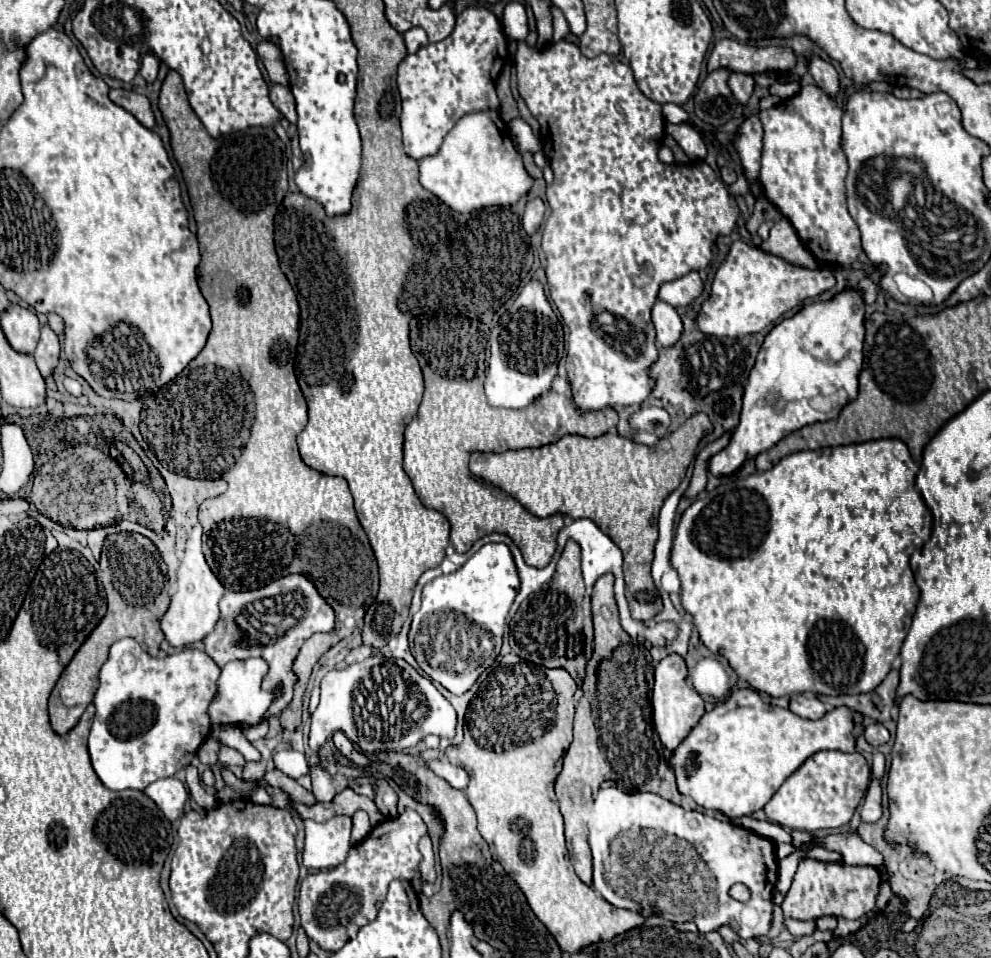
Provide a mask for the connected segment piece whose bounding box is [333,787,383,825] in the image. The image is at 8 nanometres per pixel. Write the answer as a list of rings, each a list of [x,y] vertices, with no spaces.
[[[345,787],[341,793],[337,793],[335,799],[333,799],[333,805],[335,805],[335,813],[337,813],[337,815],[353,815],[355,811],[363,809],[363,811],[369,813],[373,825],[377,825],[377,823],[383,819],[383,815],[377,813],[375,803],[373,803],[369,797],[357,793],[357,791],[351,789],[351,787]]]

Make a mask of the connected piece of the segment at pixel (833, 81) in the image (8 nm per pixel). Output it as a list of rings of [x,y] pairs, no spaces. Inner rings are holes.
[[[811,59],[809,61],[809,71],[815,79],[815,83],[829,95],[829,97],[837,97],[841,87],[839,87],[839,75],[835,71],[835,67],[823,59]]]

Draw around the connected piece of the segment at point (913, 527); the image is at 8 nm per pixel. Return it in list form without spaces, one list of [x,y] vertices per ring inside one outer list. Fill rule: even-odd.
[[[877,439],[855,445],[797,451],[783,457],[773,469],[749,477],[715,477],[709,473],[707,489],[683,511],[677,523],[671,551],[671,565],[677,569],[681,579],[681,601],[685,611],[693,615],[693,623],[699,629],[701,641],[711,651],[721,653],[737,671],[737,675],[745,679],[753,689],[771,697],[803,691],[817,695],[855,695],[873,691],[873,687],[877,687],[877,683],[881,683],[881,679],[885,679],[885,675],[891,671],[891,663],[899,655],[903,639],[911,627],[917,601],[921,597],[909,567],[909,557],[913,547],[929,541],[933,515],[915,487],[917,471],[919,467],[911,459],[909,449],[901,439]]]

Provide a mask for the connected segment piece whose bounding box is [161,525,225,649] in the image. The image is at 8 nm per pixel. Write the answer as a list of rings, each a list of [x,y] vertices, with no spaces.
[[[195,525],[193,531],[187,537],[185,545],[185,557],[177,571],[177,591],[171,597],[171,605],[167,613],[161,619],[161,629],[165,633],[165,639],[171,647],[183,649],[189,643],[205,639],[209,635],[217,621],[219,621],[219,601],[225,595],[225,587],[219,583],[219,579],[209,569],[203,551],[201,551],[201,525]]]

